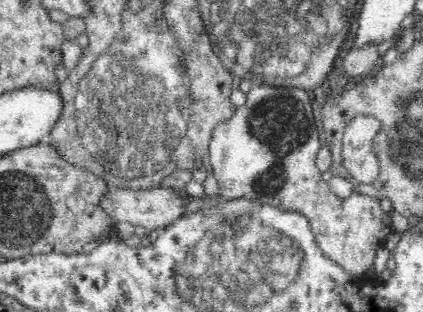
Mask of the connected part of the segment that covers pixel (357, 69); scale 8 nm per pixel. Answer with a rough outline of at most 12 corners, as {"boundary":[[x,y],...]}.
{"boundary":[[385,45],[352,46],[344,56],[345,76],[369,76]]}

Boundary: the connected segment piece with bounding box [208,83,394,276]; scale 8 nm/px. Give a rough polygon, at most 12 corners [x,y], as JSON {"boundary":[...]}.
{"boundary":[[257,83],[210,134],[222,201],[299,212],[365,276],[394,230],[322,179],[306,90]]}

